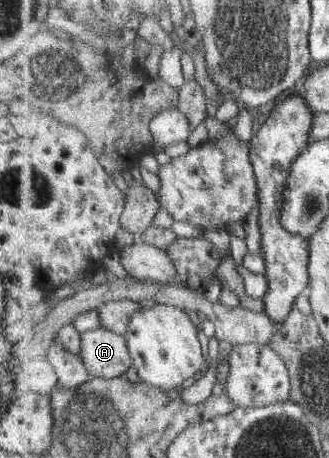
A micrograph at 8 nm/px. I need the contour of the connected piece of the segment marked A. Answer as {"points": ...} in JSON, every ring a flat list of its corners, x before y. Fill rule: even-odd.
{"points":[[100,326,80,337,81,357,90,376,115,379,134,365,124,336]]}

